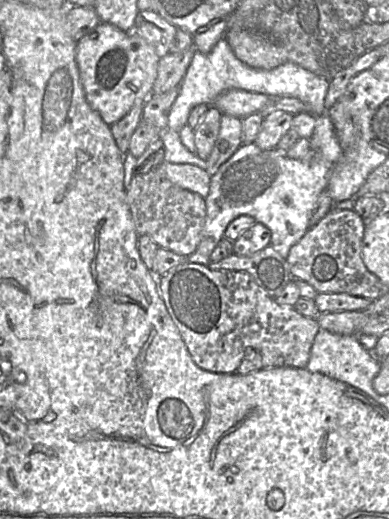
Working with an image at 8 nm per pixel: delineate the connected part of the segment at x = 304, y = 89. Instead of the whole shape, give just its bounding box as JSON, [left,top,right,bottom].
[159,38,330,170]

